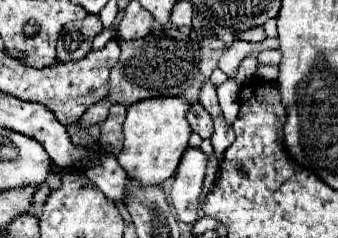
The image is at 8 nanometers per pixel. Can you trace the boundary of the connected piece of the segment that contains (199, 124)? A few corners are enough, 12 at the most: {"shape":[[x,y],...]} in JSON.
{"shape":[[191,104],[187,118],[195,134],[203,140],[211,138],[211,116],[199,106]]}

